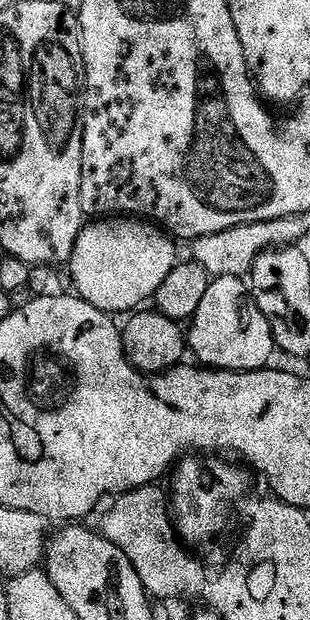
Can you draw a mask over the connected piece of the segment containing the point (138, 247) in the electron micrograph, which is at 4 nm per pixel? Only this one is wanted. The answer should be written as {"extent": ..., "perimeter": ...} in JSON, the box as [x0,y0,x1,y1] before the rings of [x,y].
{"extent":[70,218,178,314],"perimeter":[[[100,218],[95,222],[85,223],[80,230],[80,236],[76,239],[70,261],[72,280],[76,283],[75,295],[81,300],[90,302],[90,306],[109,314],[131,313],[147,305],[144,303],[147,300],[149,303],[155,297],[158,286],[166,282],[166,274],[170,274],[170,270],[176,268],[178,263],[176,247],[177,241],[169,233],[143,218]]]}

